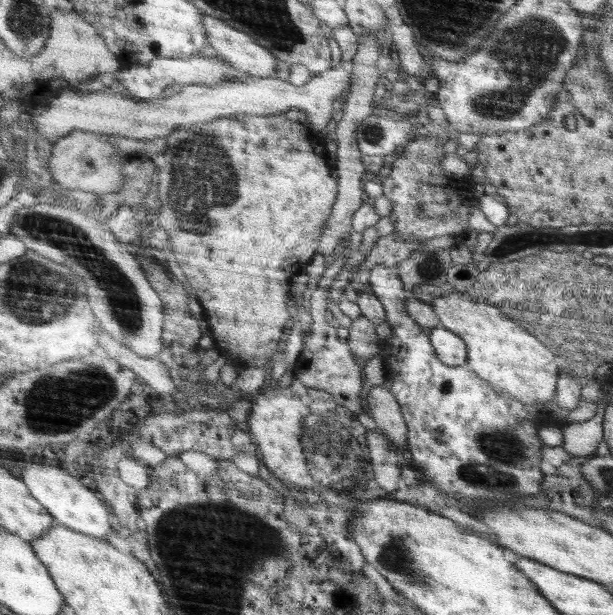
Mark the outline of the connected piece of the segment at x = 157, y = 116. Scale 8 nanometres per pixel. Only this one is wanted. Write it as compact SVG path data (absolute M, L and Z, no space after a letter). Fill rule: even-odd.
M341 61L339 66L325 73L311 77L308 83L295 86L289 81L283 81L277 76L249 77L238 74L235 80L223 82L219 86L182 87L182 91L173 93L170 97L163 96L153 101L135 102L128 96L106 88L104 91L83 93L78 89L67 89L59 96L50 100L48 109L39 116L33 117L36 129L51 142L79 129L89 132L107 133L136 139L153 140L155 137L167 136L183 124L199 124L209 122L221 116L246 114L251 116L267 116L271 114L286 114L295 108L307 114L308 124L315 126L332 125L332 105L336 99L343 99L343 93L349 92L353 69L351 62ZM239 76L239 78L237 78Z

